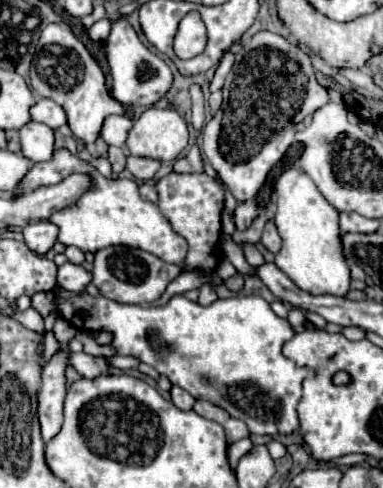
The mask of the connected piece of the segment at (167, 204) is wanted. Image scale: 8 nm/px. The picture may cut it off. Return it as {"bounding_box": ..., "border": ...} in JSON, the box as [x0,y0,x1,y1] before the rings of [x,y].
{"bounding_box":[157,173,225,273],"border":[[[169,173],[157,183],[157,193],[159,193],[157,205],[163,211],[163,215],[171,221],[173,231],[177,231],[189,243],[185,269],[201,269],[207,273],[213,271],[213,267],[219,263],[221,253],[219,235],[221,235],[221,209],[225,203],[223,189],[207,173],[191,173],[191,175]]]}

